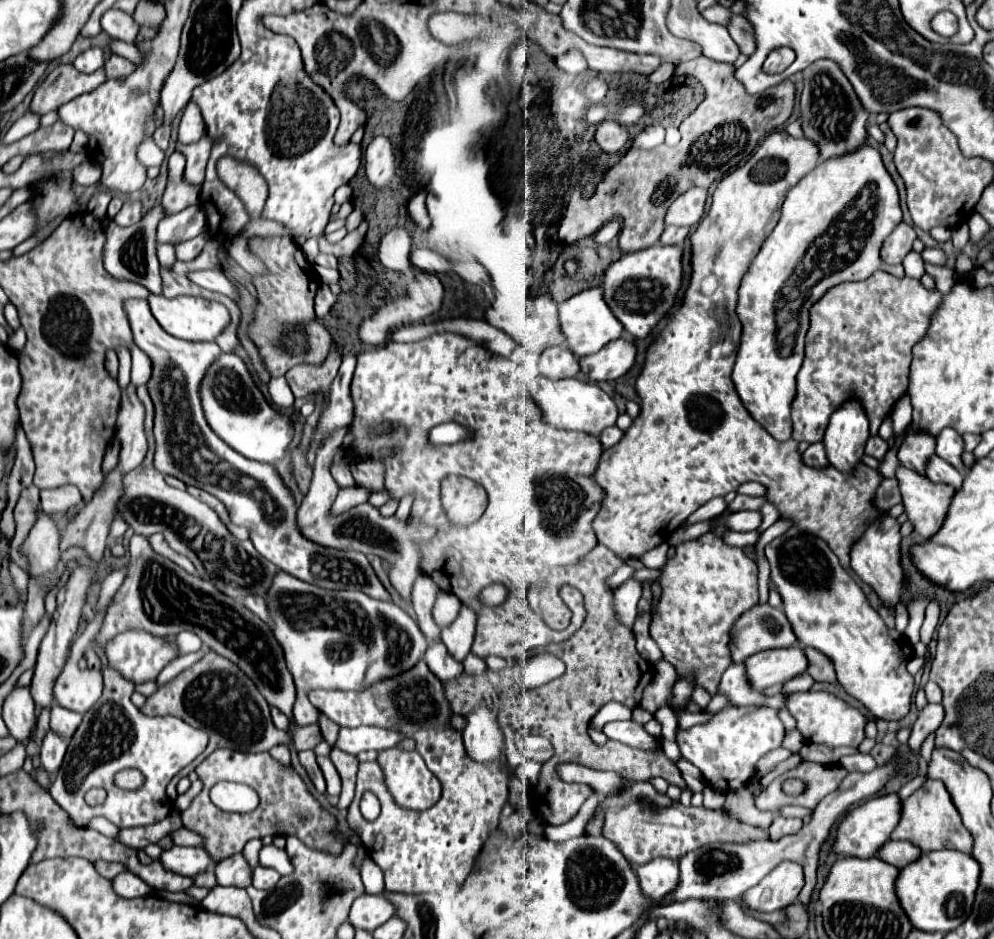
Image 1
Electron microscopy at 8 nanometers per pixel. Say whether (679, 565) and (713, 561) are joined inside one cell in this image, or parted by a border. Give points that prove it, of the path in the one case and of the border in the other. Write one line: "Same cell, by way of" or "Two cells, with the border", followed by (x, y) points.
Same cell, by way of (702, 562)

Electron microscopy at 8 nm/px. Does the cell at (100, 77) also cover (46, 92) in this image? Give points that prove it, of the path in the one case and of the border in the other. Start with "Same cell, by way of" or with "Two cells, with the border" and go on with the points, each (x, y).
Same cell, by way of (60, 88)

